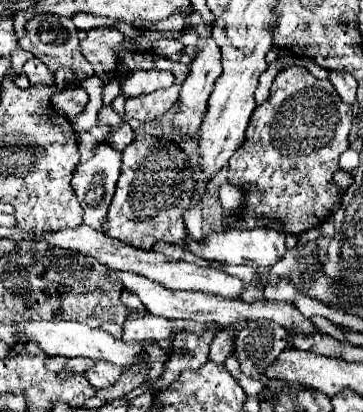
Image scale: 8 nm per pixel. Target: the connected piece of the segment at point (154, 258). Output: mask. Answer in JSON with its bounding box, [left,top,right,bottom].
[34,225,246,299]

